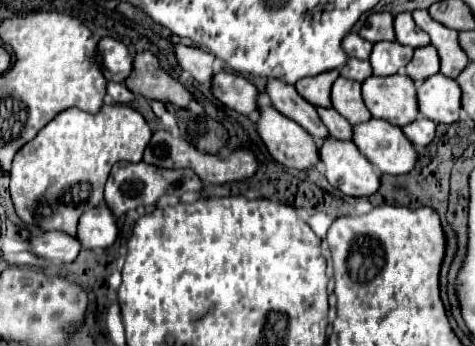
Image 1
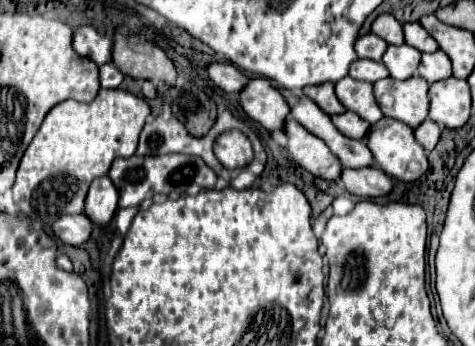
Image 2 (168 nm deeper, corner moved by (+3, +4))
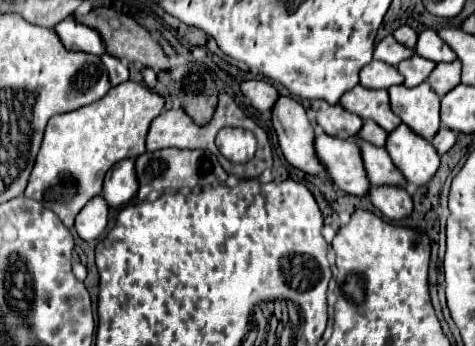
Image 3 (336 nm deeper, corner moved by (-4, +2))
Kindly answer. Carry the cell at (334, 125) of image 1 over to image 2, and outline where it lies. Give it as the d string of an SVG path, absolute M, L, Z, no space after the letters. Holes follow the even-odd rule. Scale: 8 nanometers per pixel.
M347 111L341 117L333 117L333 123L337 125L337 129L341 129L341 133L345 133L351 139L363 139L371 127L371 123L367 123L353 111Z

